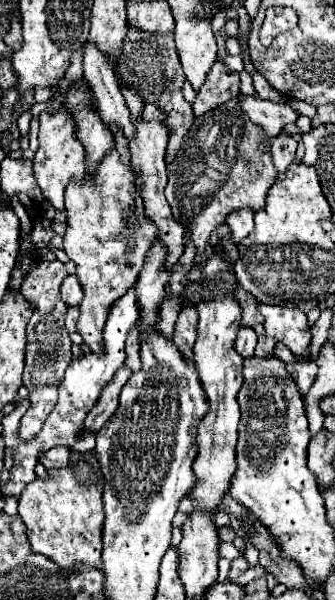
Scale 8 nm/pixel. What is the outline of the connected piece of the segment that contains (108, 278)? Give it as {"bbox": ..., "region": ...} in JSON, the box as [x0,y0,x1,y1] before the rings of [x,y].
{"bbox":[64,130,158,354],"region":[[[116,130],[114,136],[116,148],[100,162],[96,174],[84,178],[80,184],[70,182],[66,188],[68,230],[64,234],[64,252],[76,264],[76,276],[84,290],[84,298],[78,306],[78,334],[94,354],[104,352],[102,334],[110,304],[120,300],[120,296],[136,284],[146,252],[158,232],[144,214],[144,202],[130,168],[128,142]]]}

